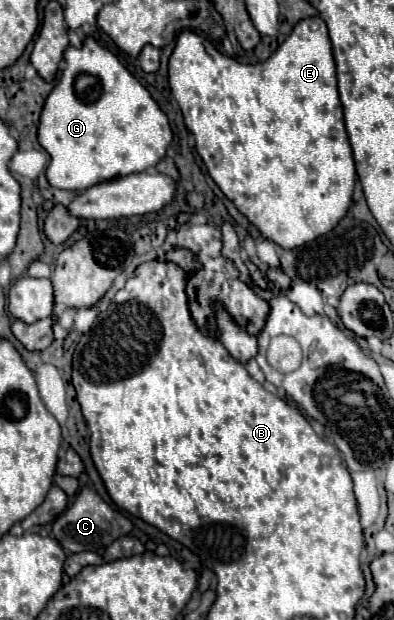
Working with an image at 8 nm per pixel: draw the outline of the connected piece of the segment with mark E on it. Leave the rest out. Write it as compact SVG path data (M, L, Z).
M307 17L307 19L299 21L293 27L291 35L283 41L283 45L265 63L257 63L257 65L237 63L235 59L221 55L215 49L215 45L211 41L207 41L203 35L197 35L195 31L183 31L179 35L175 51L169 59L169 85L171 85L171 95L175 97L175 101L181 107L187 129L195 135L195 149L201 155L203 163L207 165L209 175L219 185L219 189L237 205L237 209L261 231L261 235L265 239L281 245L283 249L293 249L293 247L305 245L305 243L329 233L345 217L345 213L349 211L349 205L351 205L357 173L355 173L355 161L353 161L349 137L347 137L345 123L343 123L343 107L341 107L341 99L339 99L339 91L337 91L337 75L335 75L335 61L333 61L333 53L331 53L331 41L327 35L327 25L321 17Z

